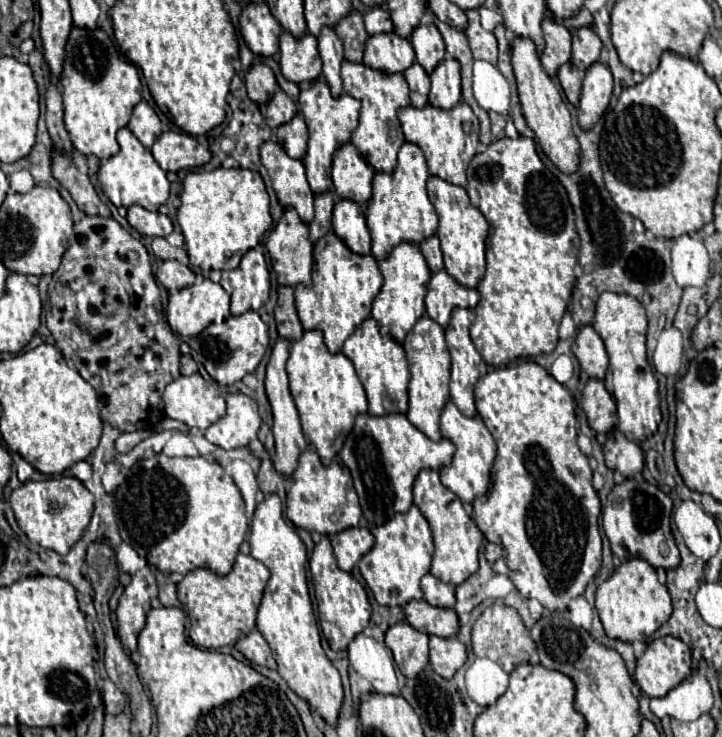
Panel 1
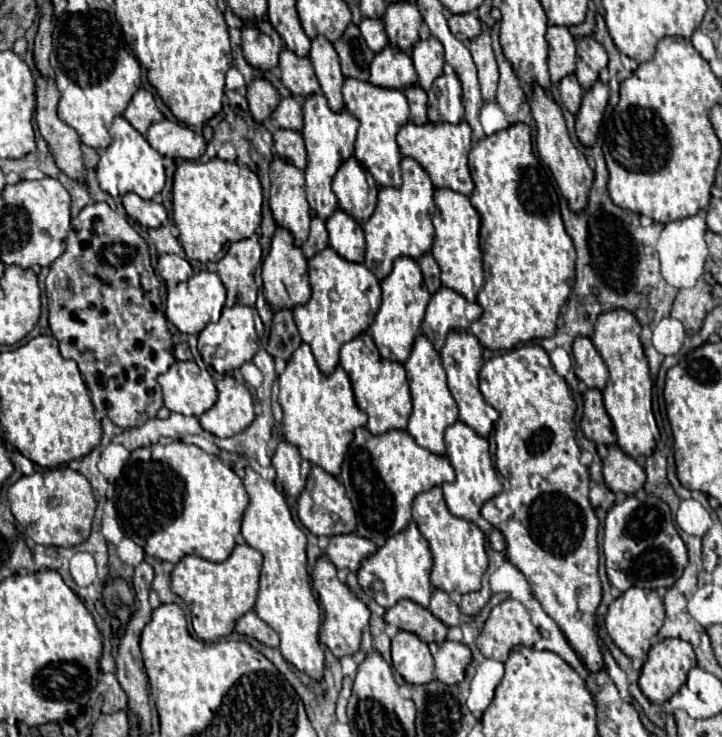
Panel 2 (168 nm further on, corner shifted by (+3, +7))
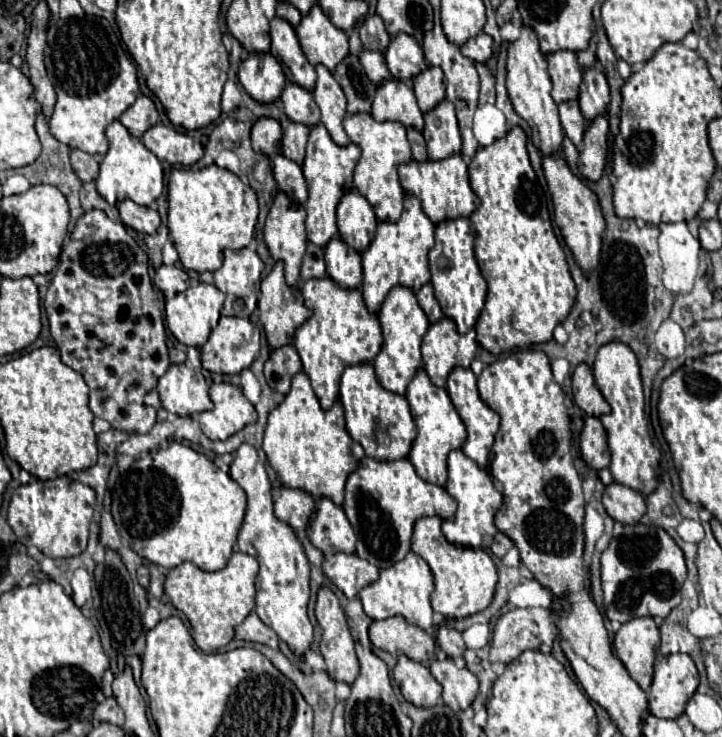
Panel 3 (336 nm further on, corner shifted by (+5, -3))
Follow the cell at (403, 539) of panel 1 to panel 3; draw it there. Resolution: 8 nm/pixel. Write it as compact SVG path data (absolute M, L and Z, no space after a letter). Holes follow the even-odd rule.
M410 552L404 560L382 570L380 578L374 584L362 588L360 600L364 604L364 612L372 620L386 620L392 616L402 616L406 622L410 622L422 630L430 630L434 626L434 622L432 622L434 612L430 606L432 590L434 590L434 582L432 582L432 572L430 572L428 564L420 556Z

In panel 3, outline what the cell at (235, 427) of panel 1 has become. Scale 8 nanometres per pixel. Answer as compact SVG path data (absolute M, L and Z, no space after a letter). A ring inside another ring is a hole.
M212 384L210 398L214 402L214 408L198 414L200 428L210 440L226 440L258 418L254 406L234 384Z

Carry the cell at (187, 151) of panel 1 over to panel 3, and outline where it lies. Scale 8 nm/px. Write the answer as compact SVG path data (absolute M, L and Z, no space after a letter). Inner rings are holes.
M164 124L148 128L142 136L142 142L160 160L170 164L192 166L202 158L202 144L198 140L190 138L186 132L180 132Z

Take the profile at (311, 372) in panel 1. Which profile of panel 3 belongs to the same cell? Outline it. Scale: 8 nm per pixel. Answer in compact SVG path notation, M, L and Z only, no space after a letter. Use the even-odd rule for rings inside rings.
M304 372L294 376L292 390L284 396L282 404L270 412L262 450L286 488L304 490L312 498L330 498L338 506L344 498L346 478L364 458L362 446L356 444L346 432L342 404L336 402L324 412Z

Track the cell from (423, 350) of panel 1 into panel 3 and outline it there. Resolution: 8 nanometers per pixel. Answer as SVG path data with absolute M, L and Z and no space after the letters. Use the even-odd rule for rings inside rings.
M418 370L414 380L408 384L406 400L410 404L412 418L418 428L418 436L410 450L410 462L414 470L418 470L420 478L426 478L426 482L444 486L446 484L446 458L452 450L460 450L466 440L466 428L460 420L454 404L450 402L450 396L444 388L438 388L430 382L428 374L424 370Z

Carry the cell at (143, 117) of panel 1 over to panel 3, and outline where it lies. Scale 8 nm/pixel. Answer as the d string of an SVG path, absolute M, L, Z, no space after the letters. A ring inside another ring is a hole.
M140 96L122 116L120 122L134 134L134 136L142 136L150 126L154 126L158 122L158 110L154 106L154 102L148 96Z

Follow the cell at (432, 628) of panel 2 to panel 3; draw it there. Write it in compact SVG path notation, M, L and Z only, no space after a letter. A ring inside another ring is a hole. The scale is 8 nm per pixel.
M388 618L370 624L370 642L378 650L390 654L404 654L414 662L428 664L434 658L434 638L430 632L420 630L414 624L408 624L404 618Z

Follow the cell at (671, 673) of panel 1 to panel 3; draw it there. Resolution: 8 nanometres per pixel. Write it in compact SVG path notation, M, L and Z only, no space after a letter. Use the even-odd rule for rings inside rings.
M688 654L658 658L648 694L650 712L656 718L678 718L700 684L698 670Z

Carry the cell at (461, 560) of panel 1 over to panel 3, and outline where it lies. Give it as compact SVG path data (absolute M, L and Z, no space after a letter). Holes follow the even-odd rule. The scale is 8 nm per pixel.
M438 516L420 518L414 526L412 536L412 552L426 560L434 576L434 592L432 592L432 608L448 620L466 618L478 614L490 606L498 582L498 572L492 558L478 548L460 548L448 544L442 534L442 520Z

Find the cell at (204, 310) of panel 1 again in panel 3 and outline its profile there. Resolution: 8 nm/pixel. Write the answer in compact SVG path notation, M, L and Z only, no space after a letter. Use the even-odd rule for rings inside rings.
M204 282L190 286L182 294L176 294L172 300L166 302L166 320L168 320L170 332L184 346L196 346L196 348L204 346L210 336L210 330L214 328L214 324L220 318L224 298L226 296L214 284L204 284Z

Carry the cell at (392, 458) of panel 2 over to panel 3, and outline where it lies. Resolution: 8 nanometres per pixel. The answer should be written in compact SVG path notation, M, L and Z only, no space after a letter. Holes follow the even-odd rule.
M362 458L358 470L350 474L346 482L346 500L342 508L358 538L356 554L384 570L410 552L410 538L416 520L424 516L438 516L442 520L454 518L456 502L444 488L424 482L410 460L376 462L372 458Z

